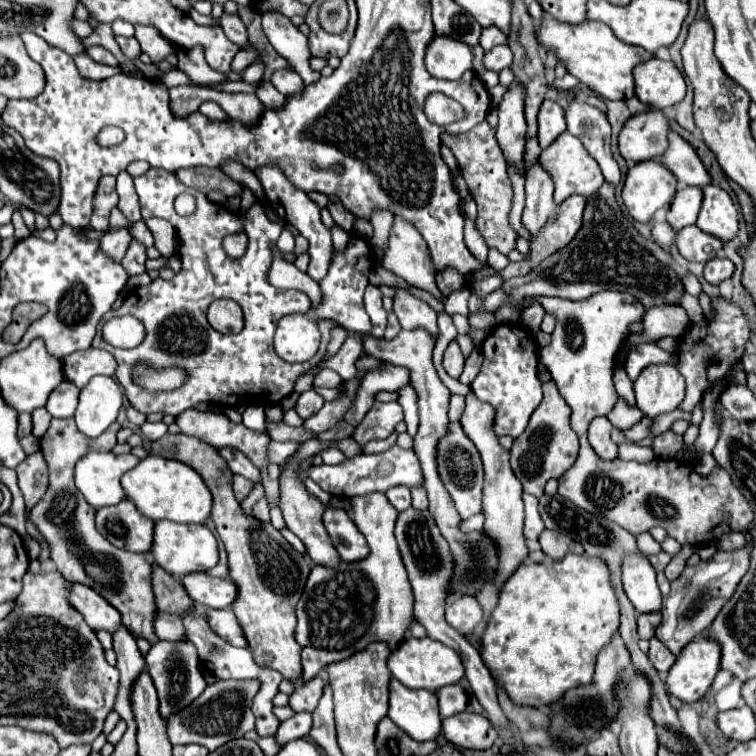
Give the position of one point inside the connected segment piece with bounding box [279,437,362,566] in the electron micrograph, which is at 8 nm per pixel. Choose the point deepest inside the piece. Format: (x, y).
(302, 511)

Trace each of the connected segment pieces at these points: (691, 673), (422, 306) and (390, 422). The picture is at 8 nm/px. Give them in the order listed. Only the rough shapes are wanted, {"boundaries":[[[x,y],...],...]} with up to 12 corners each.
{"boundaries":[[[705,636],[683,648],[667,692],[697,702],[719,672],[721,650]],[[397,290],[393,312],[403,330],[425,328],[437,340],[437,314]],[[375,402],[353,438],[387,438],[403,420],[397,402]]]}

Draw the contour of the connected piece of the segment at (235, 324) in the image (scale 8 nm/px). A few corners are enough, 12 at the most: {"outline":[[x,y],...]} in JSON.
{"outline":[[215,300],[209,324],[223,334],[243,328],[243,312],[233,300]]}

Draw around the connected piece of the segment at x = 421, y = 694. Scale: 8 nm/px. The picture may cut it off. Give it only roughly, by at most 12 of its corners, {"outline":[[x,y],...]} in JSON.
{"outline":[[391,680],[387,716],[419,742],[441,732],[437,696]]}

